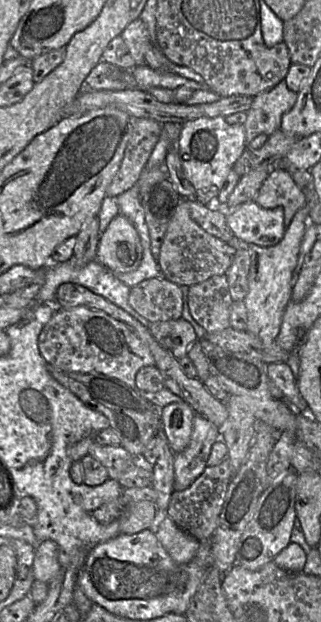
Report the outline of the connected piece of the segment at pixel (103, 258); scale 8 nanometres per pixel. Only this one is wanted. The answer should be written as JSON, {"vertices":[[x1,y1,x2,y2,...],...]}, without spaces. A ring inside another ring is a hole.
{"vertices":[[117,214,99,237,95,260,113,273,134,271,140,264,139,235,128,218]]}

